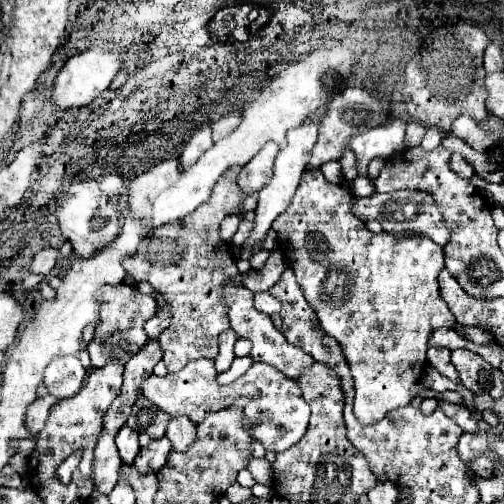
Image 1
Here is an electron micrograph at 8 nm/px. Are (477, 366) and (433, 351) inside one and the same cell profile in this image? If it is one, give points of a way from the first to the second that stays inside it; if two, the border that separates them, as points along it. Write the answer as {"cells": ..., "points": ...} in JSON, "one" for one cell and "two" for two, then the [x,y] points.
{"cells":"two","points":[[451,352],[452,364],[454,365],[454,368],[456,368],[459,374],[459,383]]}

